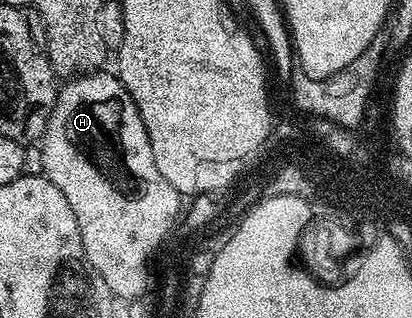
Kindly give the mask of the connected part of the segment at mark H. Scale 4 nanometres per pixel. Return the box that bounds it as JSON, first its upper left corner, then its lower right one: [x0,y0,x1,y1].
[39,71,183,296]

